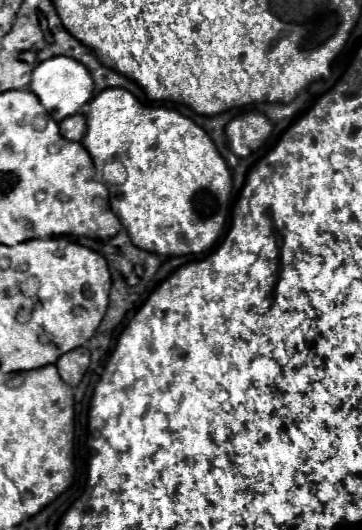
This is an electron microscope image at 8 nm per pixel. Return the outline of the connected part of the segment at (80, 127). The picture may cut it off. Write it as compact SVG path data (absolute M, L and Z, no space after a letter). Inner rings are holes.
M54 56L48 58L44 62L40 62L34 72L32 72L32 82L30 82L30 90L40 98L42 106L46 108L46 112L60 122L60 132L64 138L68 140L76 140L80 142L84 138L86 132L86 114L82 112L86 108L86 104L92 100L92 92L94 92L94 82L92 76L88 72L88 68L68 56ZM72 112L78 112L72 116Z

